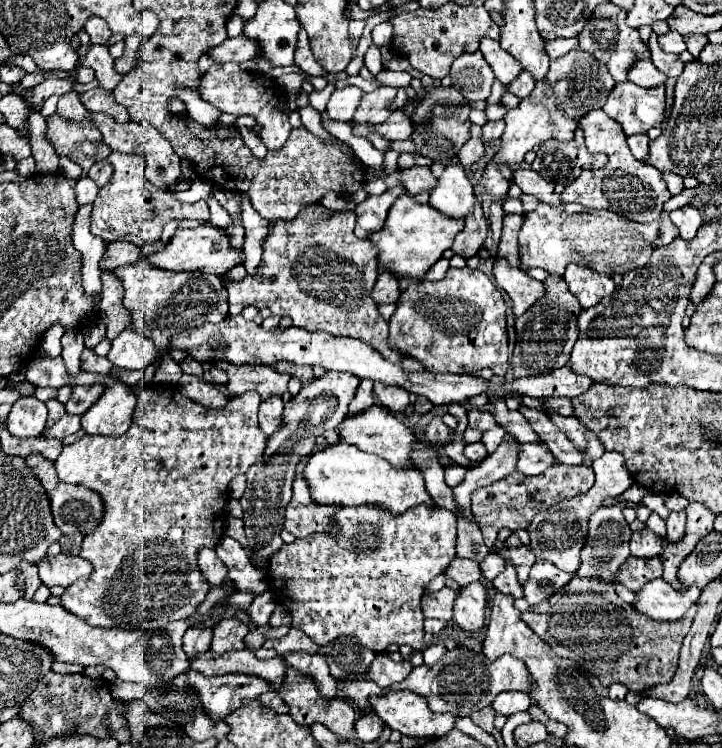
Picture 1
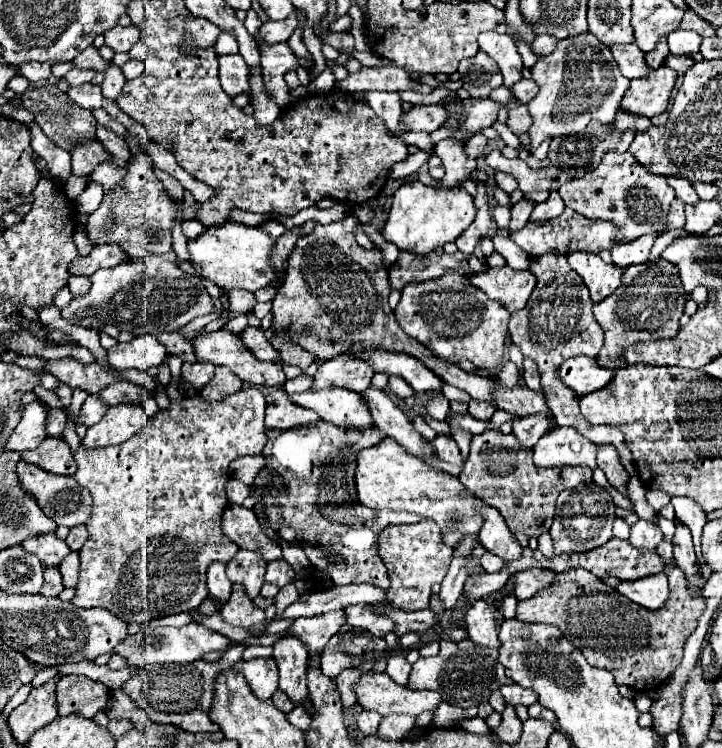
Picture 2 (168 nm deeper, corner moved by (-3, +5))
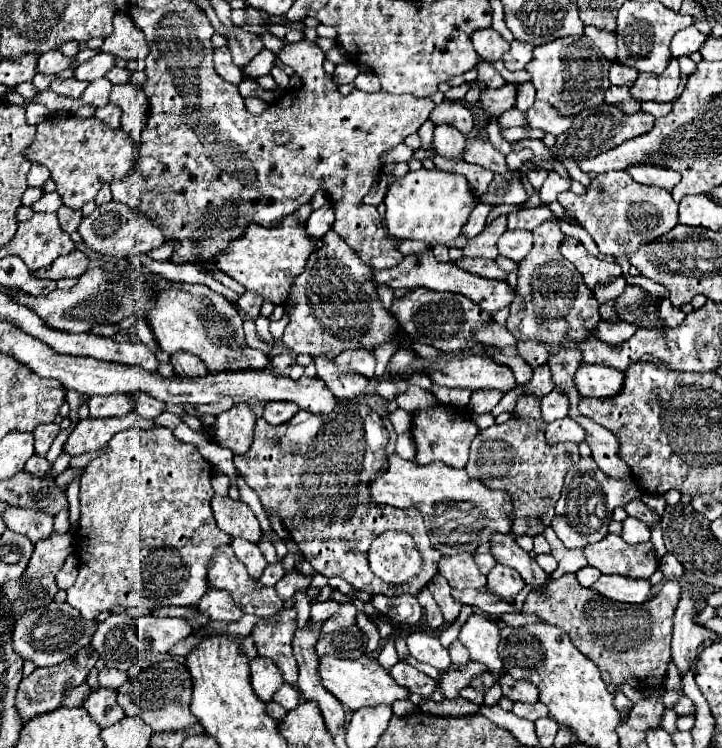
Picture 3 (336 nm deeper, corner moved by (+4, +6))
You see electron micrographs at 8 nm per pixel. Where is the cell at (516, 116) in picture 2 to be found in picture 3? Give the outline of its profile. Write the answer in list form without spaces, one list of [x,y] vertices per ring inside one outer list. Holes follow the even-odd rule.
[[[536,101],[526,115],[528,115],[528,125],[532,129],[544,129],[546,133],[552,135],[560,135],[564,129],[572,125],[574,119],[570,115],[560,115],[560,111],[554,111],[554,107],[544,101]]]

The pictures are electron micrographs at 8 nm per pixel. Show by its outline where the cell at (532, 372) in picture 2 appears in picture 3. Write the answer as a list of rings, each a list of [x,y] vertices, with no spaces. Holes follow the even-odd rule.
[[[490,319],[490,323],[486,323],[484,327],[478,329],[476,333],[476,341],[478,343],[490,343],[490,345],[498,345],[500,349],[504,349],[504,355],[516,355],[516,349],[514,349],[514,339],[512,339],[512,333],[506,331],[504,325],[498,325],[494,319]]]

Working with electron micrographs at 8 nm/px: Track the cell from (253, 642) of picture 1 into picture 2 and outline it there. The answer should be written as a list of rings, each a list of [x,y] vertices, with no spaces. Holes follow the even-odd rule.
[[[235,642],[229,650],[215,662],[197,660],[193,664],[153,664],[147,668],[139,668],[123,686],[121,690],[139,706],[143,708],[153,722],[175,724],[187,732],[219,732],[219,726],[209,718],[213,700],[215,700],[215,680],[219,672],[231,668],[247,650],[247,644]]]

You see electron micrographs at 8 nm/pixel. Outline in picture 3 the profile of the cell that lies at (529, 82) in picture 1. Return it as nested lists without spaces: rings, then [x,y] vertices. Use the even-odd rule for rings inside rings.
[[[522,83],[518,85],[518,99],[516,99],[516,107],[520,111],[528,111],[534,103],[534,87],[532,83]]]

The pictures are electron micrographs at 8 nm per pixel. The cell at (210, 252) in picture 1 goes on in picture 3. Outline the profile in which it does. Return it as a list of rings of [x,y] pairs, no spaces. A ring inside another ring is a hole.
[[[288,215],[282,223],[284,227],[270,227],[270,229],[250,225],[246,235],[232,241],[228,253],[220,253],[216,259],[216,265],[224,273],[228,273],[240,285],[260,293],[266,301],[272,301],[276,305],[284,305],[288,301],[288,291],[296,275],[304,271],[308,255],[320,249],[322,243],[322,239],[314,239],[306,233],[306,223],[300,221],[298,215]]]

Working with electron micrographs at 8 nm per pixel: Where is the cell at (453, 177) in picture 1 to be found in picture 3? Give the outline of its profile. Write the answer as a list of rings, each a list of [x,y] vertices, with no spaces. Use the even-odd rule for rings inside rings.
[[[436,125],[436,129],[434,129],[434,147],[436,147],[438,155],[442,155],[442,157],[460,159],[460,155],[464,155],[466,137],[460,131],[456,131],[456,127]]]

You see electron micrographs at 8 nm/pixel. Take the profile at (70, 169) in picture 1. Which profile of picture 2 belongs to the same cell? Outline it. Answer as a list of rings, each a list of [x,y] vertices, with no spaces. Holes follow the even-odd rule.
[[[99,164],[99,168],[95,168],[95,172],[91,172],[91,180],[103,184],[105,192],[109,192],[113,186],[117,186],[117,182],[125,176],[127,168],[113,168],[109,164]]]

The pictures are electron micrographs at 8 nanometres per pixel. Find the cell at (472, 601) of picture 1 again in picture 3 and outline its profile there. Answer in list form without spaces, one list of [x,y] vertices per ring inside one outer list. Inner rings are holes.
[[[470,615],[468,621],[460,629],[460,641],[470,651],[470,659],[484,665],[490,673],[504,673],[504,663],[498,655],[498,643],[500,643],[500,629],[496,623],[482,615]]]

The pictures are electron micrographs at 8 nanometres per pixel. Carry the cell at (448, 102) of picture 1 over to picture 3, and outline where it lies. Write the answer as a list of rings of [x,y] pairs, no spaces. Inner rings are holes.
[[[504,85],[500,89],[488,89],[482,93],[482,107],[484,111],[490,115],[490,117],[498,117],[502,115],[504,111],[508,111],[510,107],[514,107],[516,103],[516,91],[518,91],[518,85]]]

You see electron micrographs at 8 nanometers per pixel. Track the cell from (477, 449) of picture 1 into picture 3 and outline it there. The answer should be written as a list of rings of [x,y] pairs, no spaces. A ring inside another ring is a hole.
[[[522,393],[518,399],[520,401],[516,403],[514,415],[508,423],[488,427],[472,441],[474,447],[470,447],[470,461],[466,465],[466,471],[482,483],[486,483],[488,487],[504,489],[512,495],[512,535],[536,537],[550,525],[554,517],[554,505],[560,499],[566,469],[578,461],[580,453],[576,443],[548,445],[544,435],[546,423],[540,415],[540,399],[530,393]]]

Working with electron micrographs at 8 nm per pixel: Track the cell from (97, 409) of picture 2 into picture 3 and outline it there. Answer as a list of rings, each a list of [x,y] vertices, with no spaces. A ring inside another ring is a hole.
[[[130,395],[92,396],[87,405],[90,417],[122,417],[134,411]]]

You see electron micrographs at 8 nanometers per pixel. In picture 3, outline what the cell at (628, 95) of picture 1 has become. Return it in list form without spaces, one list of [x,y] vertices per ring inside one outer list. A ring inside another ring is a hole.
[[[670,59],[664,75],[656,77],[652,73],[640,73],[630,93],[640,101],[668,103],[676,99],[678,85],[680,85],[680,65],[678,59]]]

